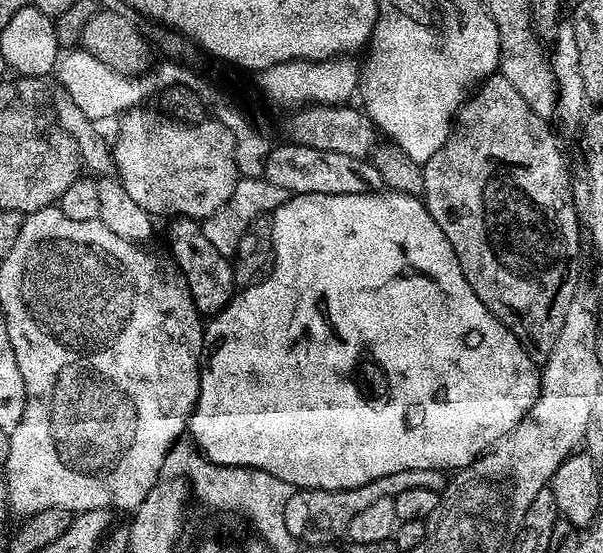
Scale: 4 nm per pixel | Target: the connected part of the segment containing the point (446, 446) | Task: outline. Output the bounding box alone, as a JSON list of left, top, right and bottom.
[187,190,541,490]

